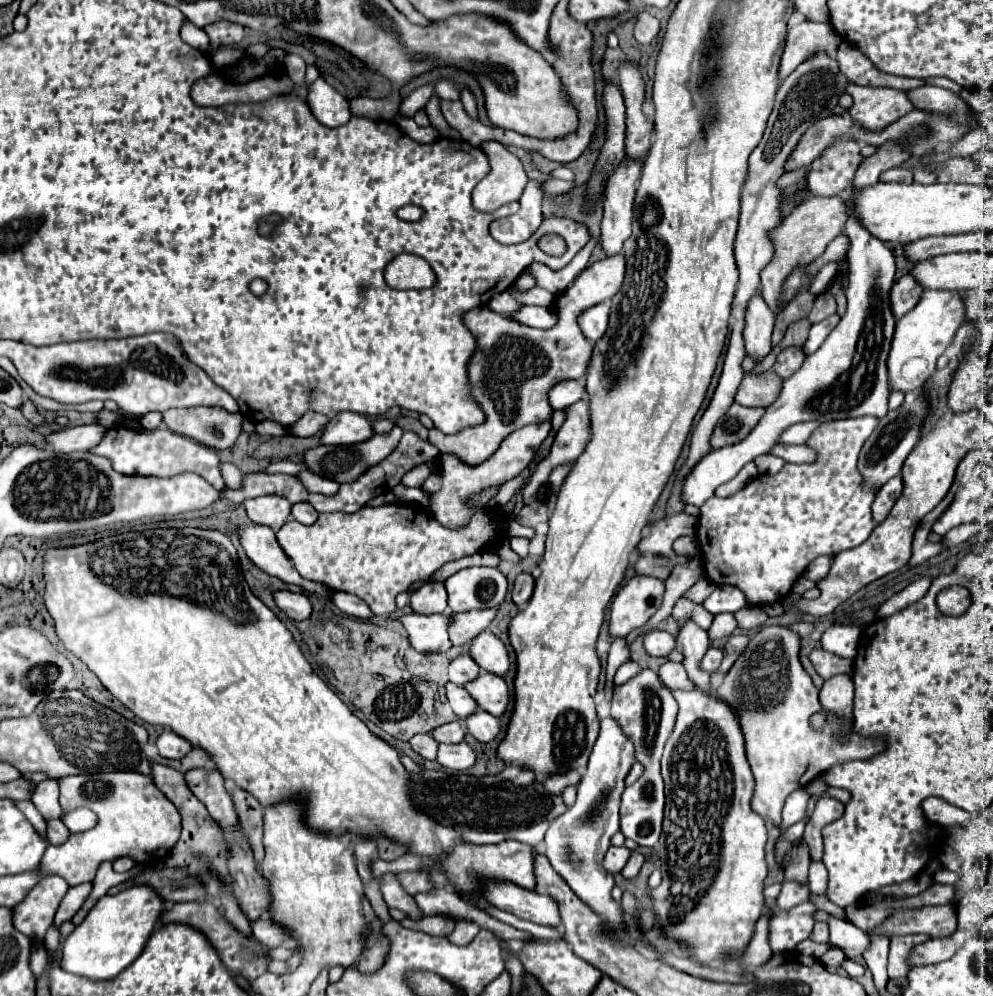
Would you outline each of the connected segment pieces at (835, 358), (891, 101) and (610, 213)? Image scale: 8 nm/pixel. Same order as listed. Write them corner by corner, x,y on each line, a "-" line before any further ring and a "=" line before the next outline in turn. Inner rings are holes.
853,210
845,224
845,236
849,238
849,284
845,316
827,336
823,346
807,356
803,366
783,382
779,400
775,400
767,408
765,416
753,428
749,438
739,444
707,452
689,470
689,474
681,482
683,504
703,506
715,494
717,486
737,476
737,472
747,462
753,462
757,456
767,454
779,442
783,430
791,424
807,420
829,422
859,416
875,416
881,420
887,414
889,386
885,386
885,358
889,356
889,346
897,322
889,302
889,292
895,282
895,256
891,248
887,248
861,224
=
851,84
847,94
853,96
853,120
869,126
869,130
881,130
881,126
889,126
889,122
913,110
905,90
=
627,156
615,166
605,182
605,200
603,200
603,220
601,220
601,246
607,256
619,254
623,250
625,238
631,234
631,216
633,216
633,198
637,180
641,178
641,162
629,160

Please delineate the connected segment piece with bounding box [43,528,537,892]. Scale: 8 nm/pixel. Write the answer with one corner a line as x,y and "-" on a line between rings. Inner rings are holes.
155,528
155,530
143,530
143,532
123,532
115,536
105,536
95,542
79,544
79,546
65,546
65,548
47,548
43,556
43,580
45,580
45,606
51,618
55,620
55,632
63,646
73,652
77,658
81,658
103,682
103,686
119,698
131,712
135,712
141,720
149,724
169,726
171,730
177,730
183,738
189,738
193,742
193,748
203,748
211,754
213,762
217,764
219,772
225,778
231,778
237,782
239,788
251,792
263,806
271,806
275,802
287,800
287,798
303,798
307,804
307,822
309,826
341,834
345,830
353,830
353,834
373,834
377,836
377,830
385,830
391,838
401,838
401,842
409,844
409,850
415,854
429,854
429,856
441,856
443,852
449,852
435,868
431,868
433,884
435,888
457,888
457,890
475,890
477,876
485,878
501,878
515,882
523,888
533,890
535,888
535,856
537,848
531,844
523,844
517,840
503,840
499,844
491,846
473,846
465,844
459,838
459,832
445,830
443,826
437,826
431,818
425,818
425,814
417,814
417,810
409,810
409,802
405,802
405,768
399,762
399,754
381,738
377,738
345,704
343,700
315,674
307,658
303,656
301,648
293,640
293,634
287,630
287,626
251,592
247,586
241,564
237,558
237,550
231,544
229,536
219,530
199,530
199,528

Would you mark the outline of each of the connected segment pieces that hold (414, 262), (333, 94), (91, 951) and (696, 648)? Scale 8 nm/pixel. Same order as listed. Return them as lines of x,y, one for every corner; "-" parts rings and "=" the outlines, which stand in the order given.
401,254
393,258
385,268
385,282
395,290
409,290
411,280
415,280
415,288
431,288
435,284
435,274
431,266
421,256
=
317,78
313,84
309,84
307,104
313,116
323,126
329,126
329,128
343,126
351,118
349,100
341,92
337,92
331,84
327,84
323,78
=
131,886
115,896
101,896
89,910
85,920
67,936
63,944
61,968
89,978
89,980
111,980
123,972
145,948
155,924
161,920
165,902
151,886
=
687,620
677,634
677,650
685,656
683,666
687,668
689,678
697,684
697,688
701,690
711,690
711,682
709,682
709,674
705,674
699,668
699,662
705,654
705,650
709,648
709,636
707,630
699,628
693,620

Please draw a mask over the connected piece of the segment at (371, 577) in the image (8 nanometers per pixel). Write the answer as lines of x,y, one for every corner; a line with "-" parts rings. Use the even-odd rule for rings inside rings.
485,490
485,494
473,498
475,516
461,530
445,530
429,510
411,502
397,502
379,508
365,506
353,514
319,514
319,520
311,526
291,520
277,532
277,542
301,578
355,594
375,616
391,616
397,610
395,596
399,592
409,592
411,584
427,580
445,562
485,550
485,544
493,538
501,540
499,516
487,508
487,500
495,494
497,490

